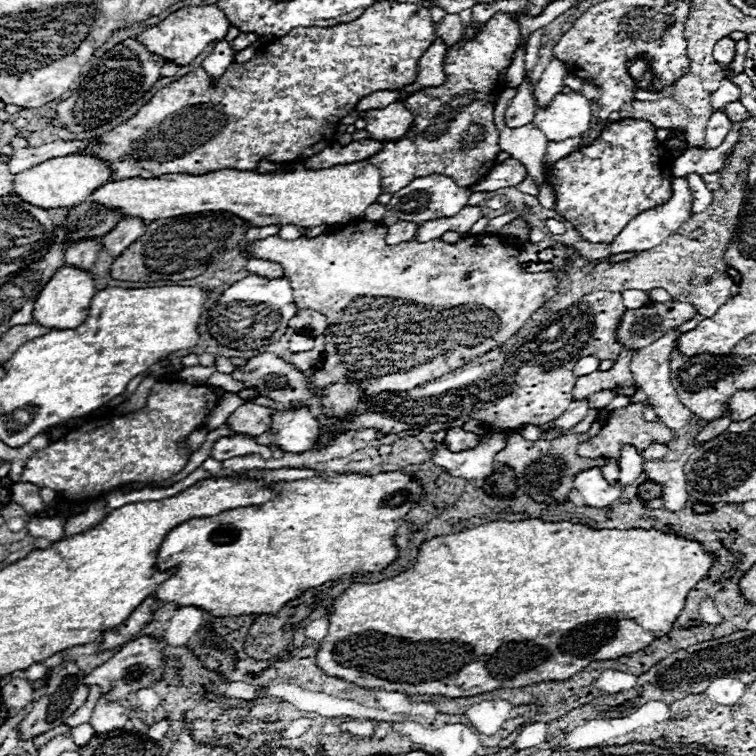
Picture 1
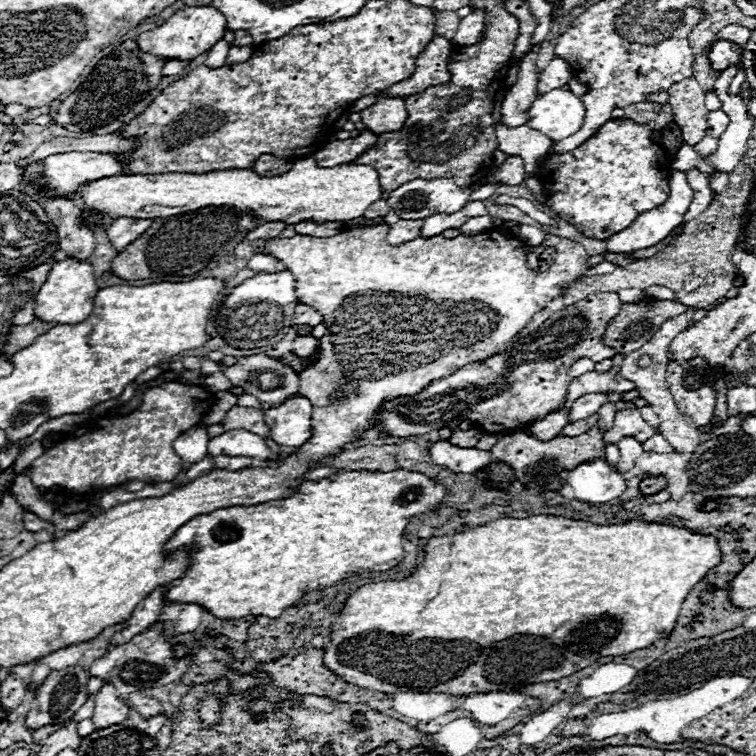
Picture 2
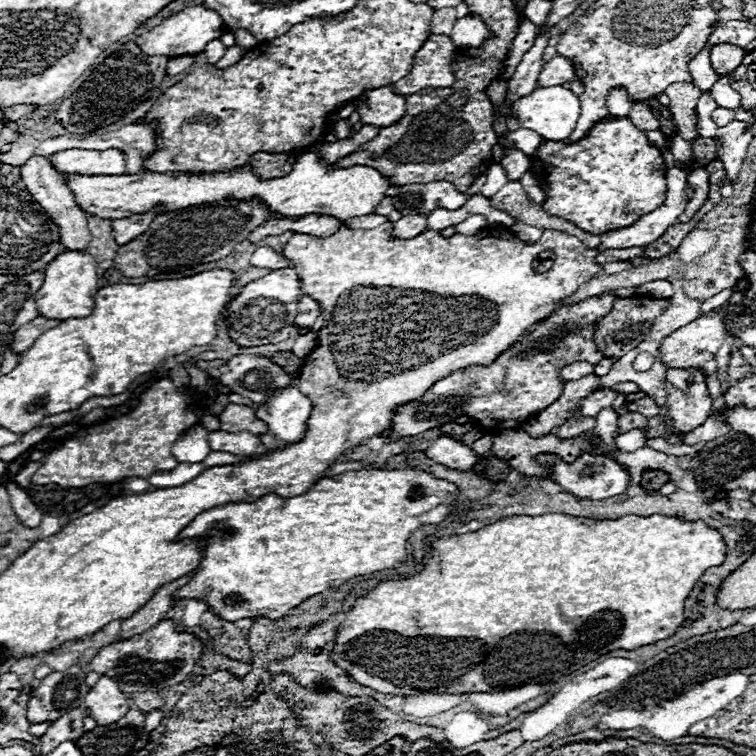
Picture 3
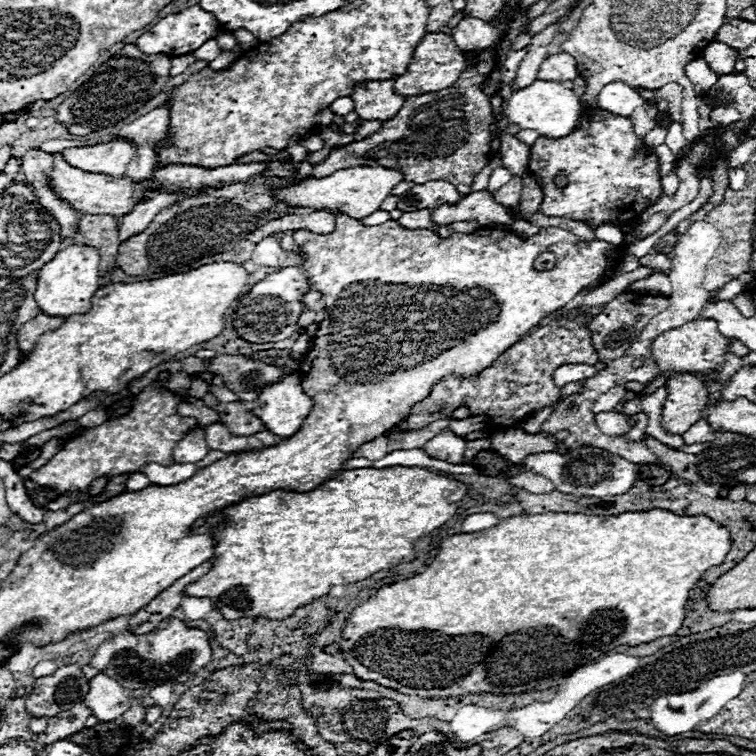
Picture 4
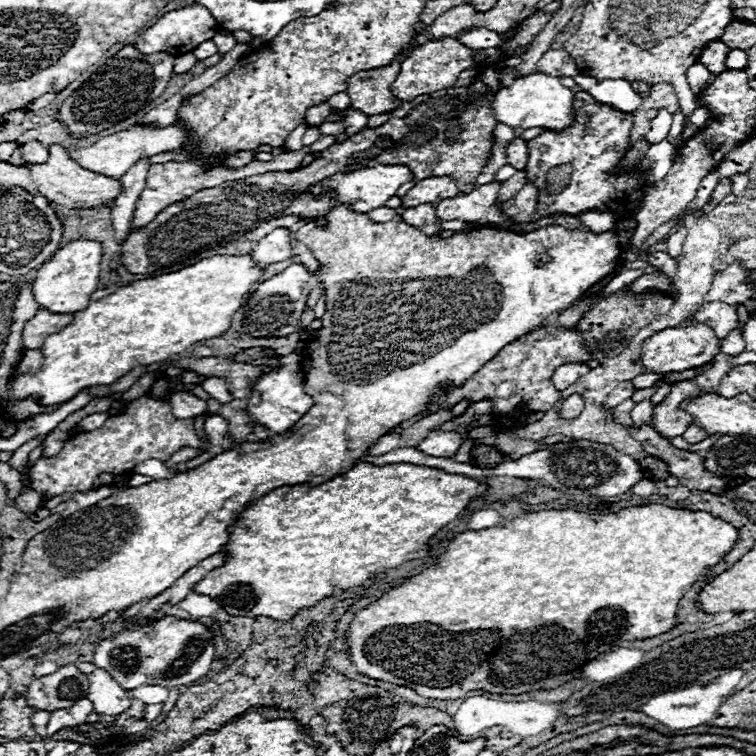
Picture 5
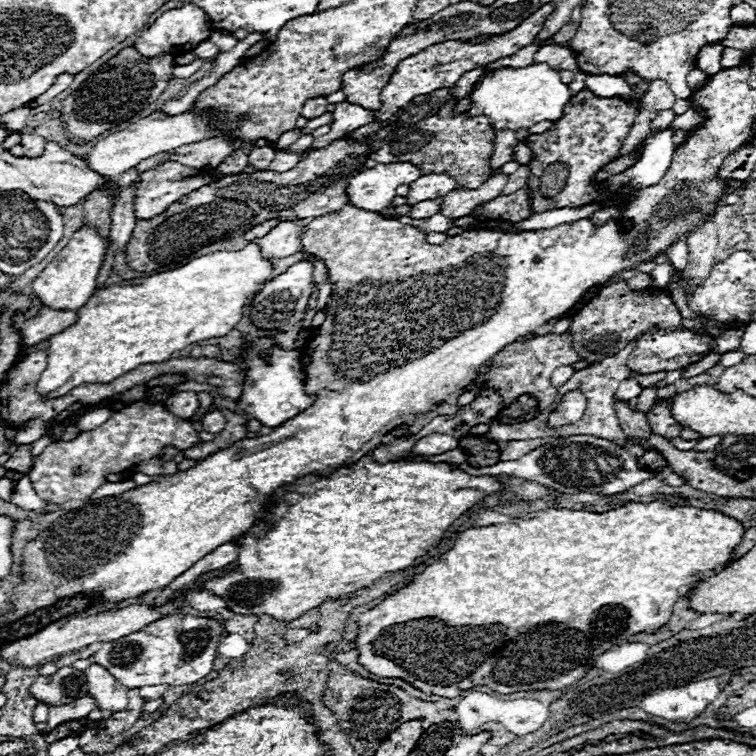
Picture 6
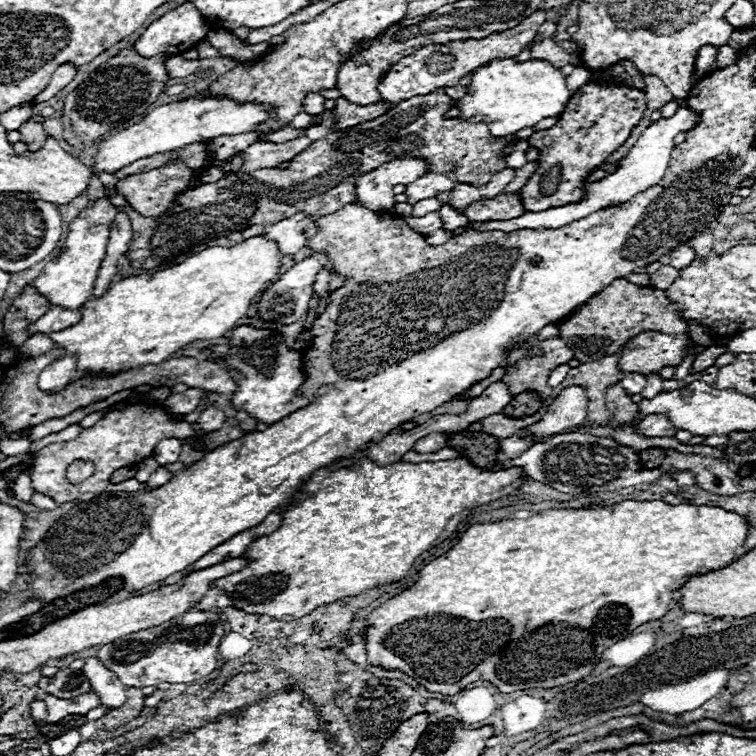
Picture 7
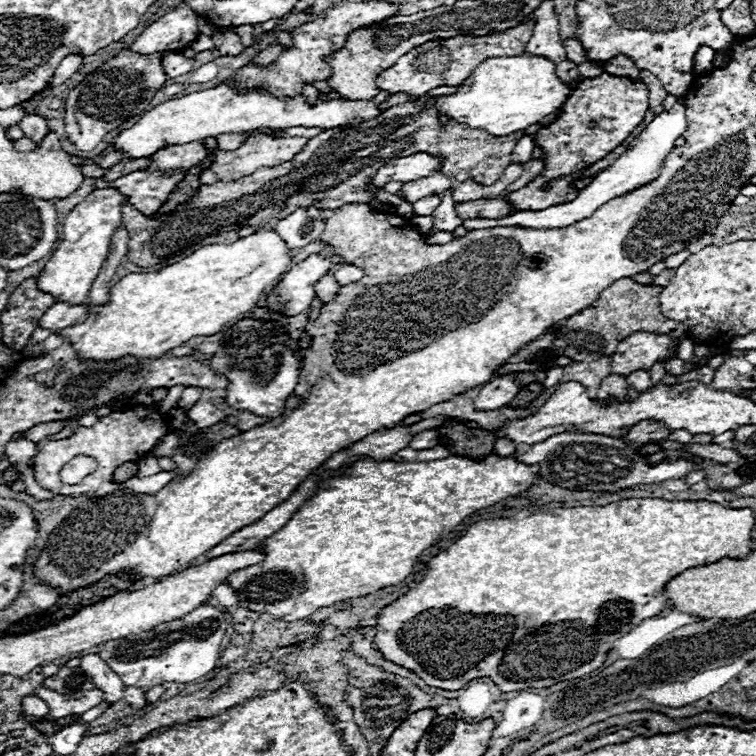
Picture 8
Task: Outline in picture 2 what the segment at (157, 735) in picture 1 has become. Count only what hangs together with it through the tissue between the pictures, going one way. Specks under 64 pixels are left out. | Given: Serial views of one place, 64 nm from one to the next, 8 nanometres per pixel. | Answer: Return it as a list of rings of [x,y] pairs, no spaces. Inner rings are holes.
[[[157,715],[148,719],[148,728],[145,731],[145,734],[148,736],[154,737],[161,728],[166,724],[167,718],[164,715]]]

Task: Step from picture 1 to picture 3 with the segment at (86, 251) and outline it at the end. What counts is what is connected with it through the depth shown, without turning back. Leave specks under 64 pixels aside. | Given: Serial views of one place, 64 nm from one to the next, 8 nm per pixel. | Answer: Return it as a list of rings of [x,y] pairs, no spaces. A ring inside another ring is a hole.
[[[32,156],[24,166],[22,166],[22,184],[34,196],[34,200],[46,210],[46,214],[54,220],[54,224],[60,228],[60,244],[66,250],[88,250],[90,244],[90,230],[88,230],[88,214],[76,204],[74,194],[64,186],[56,170],[52,168],[50,160],[44,156]]]

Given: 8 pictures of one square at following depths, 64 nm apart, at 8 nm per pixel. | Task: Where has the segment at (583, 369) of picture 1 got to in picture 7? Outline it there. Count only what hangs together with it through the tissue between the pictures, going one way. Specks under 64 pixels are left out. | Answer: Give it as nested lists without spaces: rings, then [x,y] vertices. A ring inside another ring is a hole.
[[[562,364],[562,366],[554,368],[554,370],[552,370],[552,374],[550,374],[550,378],[548,378],[548,384],[550,384],[552,388],[554,388],[554,386],[558,386],[558,384],[566,378],[568,370],[570,370],[570,366],[568,366],[568,364]]]

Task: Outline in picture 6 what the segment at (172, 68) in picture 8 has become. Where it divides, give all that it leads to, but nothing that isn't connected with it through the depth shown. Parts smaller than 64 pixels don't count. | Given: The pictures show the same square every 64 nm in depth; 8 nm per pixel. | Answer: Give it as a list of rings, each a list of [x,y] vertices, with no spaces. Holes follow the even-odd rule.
[[[196,58],[196,60],[194,60],[192,64],[188,64],[188,66],[174,66],[172,76],[174,76],[174,78],[188,78],[188,76],[192,76],[202,64],[204,64],[204,60]]]

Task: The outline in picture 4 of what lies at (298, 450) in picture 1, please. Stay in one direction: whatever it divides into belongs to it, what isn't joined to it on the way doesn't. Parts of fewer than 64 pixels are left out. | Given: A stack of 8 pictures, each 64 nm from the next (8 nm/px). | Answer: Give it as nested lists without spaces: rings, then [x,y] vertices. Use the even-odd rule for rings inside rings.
[[[296,374],[266,386],[256,402],[258,404],[252,414],[258,416],[266,428],[280,438],[294,436],[312,410],[312,398],[302,392],[300,376]]]

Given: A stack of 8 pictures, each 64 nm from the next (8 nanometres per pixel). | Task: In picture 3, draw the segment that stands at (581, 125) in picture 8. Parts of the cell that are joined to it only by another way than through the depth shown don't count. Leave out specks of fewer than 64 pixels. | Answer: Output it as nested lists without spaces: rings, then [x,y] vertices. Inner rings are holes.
[[[606,118],[598,122],[584,140],[578,140],[572,146],[564,142],[546,142],[540,146],[530,172],[542,182],[540,186],[546,194],[542,208],[548,214],[560,216],[578,228],[600,236],[634,224],[642,214],[656,210],[666,200],[666,166],[664,158],[662,162],[656,162],[656,158],[658,150],[650,146],[646,132],[638,130],[628,118]]]

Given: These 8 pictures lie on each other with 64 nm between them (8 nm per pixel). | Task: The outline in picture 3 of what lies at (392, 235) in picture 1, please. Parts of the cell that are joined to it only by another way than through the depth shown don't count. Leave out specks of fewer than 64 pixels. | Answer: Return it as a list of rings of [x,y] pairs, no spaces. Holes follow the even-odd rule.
[[[402,216],[394,222],[394,236],[396,238],[414,238],[426,230],[426,216]]]

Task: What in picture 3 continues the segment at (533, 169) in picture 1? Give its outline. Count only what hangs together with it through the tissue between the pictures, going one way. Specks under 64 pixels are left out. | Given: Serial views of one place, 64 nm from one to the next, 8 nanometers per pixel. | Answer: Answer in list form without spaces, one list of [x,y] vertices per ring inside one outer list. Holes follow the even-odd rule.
[[[519,128],[513,132],[506,132],[504,136],[500,136],[498,144],[506,150],[506,148],[518,148],[520,152],[524,152],[530,160],[534,158],[536,150],[545,139],[533,130]]]

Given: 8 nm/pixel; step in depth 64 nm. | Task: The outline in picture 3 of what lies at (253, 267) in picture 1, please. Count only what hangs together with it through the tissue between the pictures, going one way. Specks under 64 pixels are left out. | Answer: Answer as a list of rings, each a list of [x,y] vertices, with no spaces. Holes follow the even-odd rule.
[[[262,246],[262,248],[258,248],[258,250],[252,254],[250,264],[256,266],[256,268],[268,268],[268,270],[288,268],[288,266],[278,266],[276,262],[280,262],[280,260],[282,260],[282,256],[280,256],[276,250],[272,250],[272,248],[268,248],[268,246]]]

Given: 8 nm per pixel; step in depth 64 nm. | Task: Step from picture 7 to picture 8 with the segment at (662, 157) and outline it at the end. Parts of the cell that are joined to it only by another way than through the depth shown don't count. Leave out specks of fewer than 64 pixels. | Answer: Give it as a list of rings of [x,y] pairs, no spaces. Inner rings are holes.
[[[676,102],[674,108],[670,112],[662,112],[660,116],[656,116],[644,130],[642,134],[628,146],[628,150],[608,168],[604,168],[602,172],[598,172],[594,176],[594,180],[582,188],[578,192],[578,196],[572,202],[564,202],[564,204],[556,204],[544,210],[518,210],[506,218],[500,220],[486,220],[486,218],[476,218],[476,220],[464,220],[464,228],[466,230],[480,230],[480,228],[492,228],[492,226],[522,226],[522,228],[564,228],[570,226],[578,220],[588,218],[592,212],[596,212],[600,206],[604,206],[608,200],[614,200],[618,196],[630,194],[632,190],[650,184],[652,180],[656,180],[656,176],[660,176],[662,166],[666,156],[672,152],[674,148],[674,140],[684,134],[688,128],[688,120],[686,120],[686,108],[682,102]]]

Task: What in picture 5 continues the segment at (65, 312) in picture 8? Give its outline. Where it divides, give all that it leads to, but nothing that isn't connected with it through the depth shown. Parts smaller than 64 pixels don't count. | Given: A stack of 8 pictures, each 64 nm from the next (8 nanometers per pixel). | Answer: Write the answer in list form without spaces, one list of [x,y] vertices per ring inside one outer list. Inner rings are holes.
[[[40,310],[32,320],[28,320],[24,324],[22,346],[26,350],[40,348],[40,344],[44,342],[44,336],[62,330],[64,326],[68,326],[72,322],[72,318],[74,318],[72,314],[52,314],[48,310]]]

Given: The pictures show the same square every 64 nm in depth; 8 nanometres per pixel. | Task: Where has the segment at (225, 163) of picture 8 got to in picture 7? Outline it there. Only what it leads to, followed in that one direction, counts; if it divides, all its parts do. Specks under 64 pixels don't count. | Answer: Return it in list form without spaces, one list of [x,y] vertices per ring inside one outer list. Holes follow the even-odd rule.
[[[300,136],[296,140],[284,142],[284,144],[272,144],[272,142],[256,142],[252,146],[248,146],[242,154],[244,154],[244,164],[240,172],[254,172],[260,168],[272,168],[284,160],[294,158],[298,152],[306,150],[312,144],[312,140],[308,136]]]

